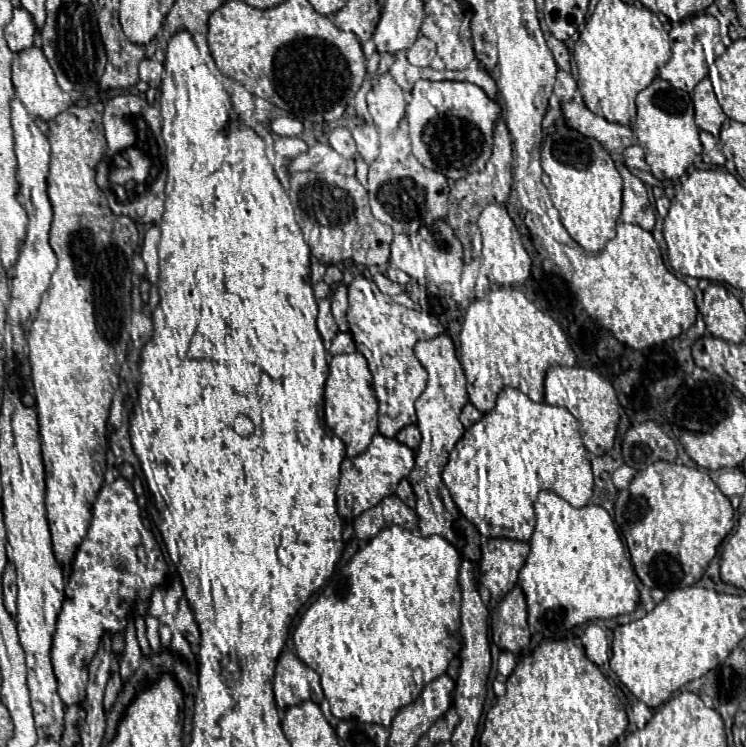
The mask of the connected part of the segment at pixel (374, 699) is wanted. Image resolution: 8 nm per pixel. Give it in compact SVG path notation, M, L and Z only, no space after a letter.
M390 525L330 577L296 627L294 647L300 661L320 675L324 695L336 719L352 717L360 723L390 727L398 709L412 705L426 683L446 673L454 657L454 649L448 643L462 645L460 563L460 553L444 537L420 537L398 525Z

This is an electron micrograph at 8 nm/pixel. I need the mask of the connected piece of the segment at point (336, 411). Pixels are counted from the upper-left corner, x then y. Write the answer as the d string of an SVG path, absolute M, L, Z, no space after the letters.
M362 353L334 355L330 361L330 373L326 379L326 403L324 403L326 425L344 441L346 455L356 457L368 449L374 433L378 431L378 401L372 389L372 375Z

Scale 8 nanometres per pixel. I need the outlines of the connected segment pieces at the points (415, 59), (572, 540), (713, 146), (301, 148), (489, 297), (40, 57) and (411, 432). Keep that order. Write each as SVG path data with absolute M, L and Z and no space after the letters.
M418 37L418 41L410 49L406 49L408 63L416 67L428 67L434 55L436 55L436 45L428 37Z
M542 491L534 503L536 527L530 539L530 553L526 565L520 569L518 585L522 587L528 603L528 625L544 637L558 637L562 631L570 631L594 619L612 619L624 613L632 613L638 607L640 595L636 587L636 573L630 561L630 553L624 547L610 515L590 503L586 507L572 507L552 491Z
M700 131L700 141L702 141L702 147L704 147L702 157L704 157L706 163L710 163L710 165L724 165L724 163L726 163L726 159L724 159L724 155L722 155L722 149L720 149L718 141L716 141L710 133Z
M276 137L274 139L274 153L284 157L284 159L292 159L300 153L304 153L308 147L300 137Z
M492 285L490 291L482 299L476 299L464 315L464 323L460 331L460 363L468 381L470 403L480 413L488 413L494 409L496 399L504 387L520 389L536 403L544 401L546 371L554 365L570 365L570 367L576 365L576 355L560 325L550 315L542 313L532 301L528 301L520 289Z
M30 47L30 49L26 49L26 51L22 51L22 53L18 53L14 57L14 63L12 63L12 83L14 83L14 89L16 89L16 99L22 101L22 105L28 111L28 115L36 123L38 121L50 121L58 113L66 111L72 105L72 97L58 87L54 71L48 65L42 49L38 49L38 47Z
M408 425L408 427L404 427L398 435L396 435L396 439L400 441L400 443L404 443L404 445L408 445L412 451L416 451L418 449L418 445L420 445L420 431L418 431L418 427L416 425Z

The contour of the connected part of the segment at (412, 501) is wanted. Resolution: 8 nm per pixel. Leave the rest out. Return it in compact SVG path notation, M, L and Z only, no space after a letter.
M402 479L400 481L400 485L398 485L398 489L396 489L396 495L408 505L408 507L416 507L416 495L414 495L414 491L412 491L412 487L410 487L410 483L406 481L406 479Z

